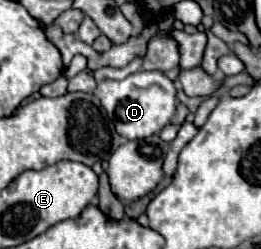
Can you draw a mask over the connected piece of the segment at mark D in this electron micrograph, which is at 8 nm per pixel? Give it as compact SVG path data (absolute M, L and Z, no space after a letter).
M134 72L124 80L104 80L94 94L100 98L116 132L128 140L140 140L160 132L176 112L176 88L162 72Z

